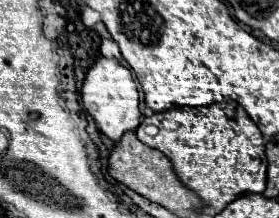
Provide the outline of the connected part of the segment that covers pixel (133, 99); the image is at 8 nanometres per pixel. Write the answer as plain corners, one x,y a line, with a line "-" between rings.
97,56
85,74
85,82
81,88
83,108
93,116
97,128
109,136
111,140
119,140
127,130
135,130
139,126
139,92
133,80
133,74
127,66
117,62
115,58

